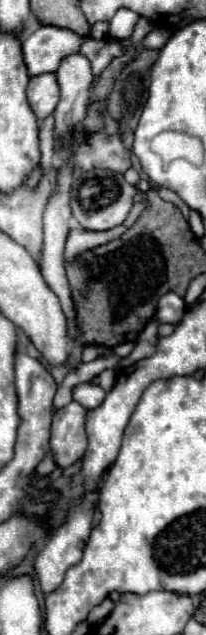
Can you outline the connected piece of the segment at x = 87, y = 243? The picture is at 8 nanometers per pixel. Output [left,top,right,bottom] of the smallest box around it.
[65,226,127,264]

